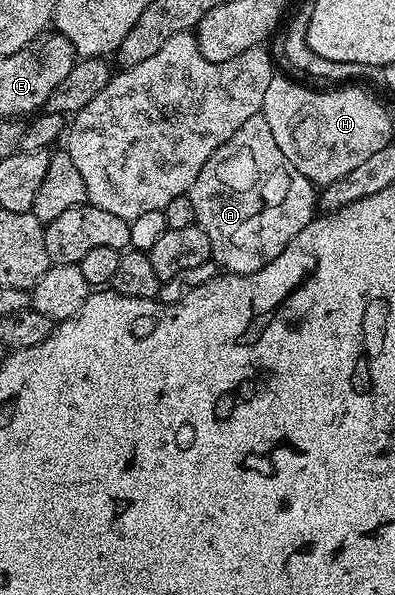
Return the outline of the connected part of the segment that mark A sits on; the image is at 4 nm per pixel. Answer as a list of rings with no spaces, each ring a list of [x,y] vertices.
[[[260,115],[247,119],[247,123],[207,159],[188,195],[195,209],[196,225],[207,231],[207,239],[211,239],[212,260],[227,273],[254,273],[271,263],[271,259],[278,257],[287,243],[313,221],[319,209],[319,193],[313,182],[295,171],[287,155],[279,151],[279,143],[275,143],[267,119]]]

